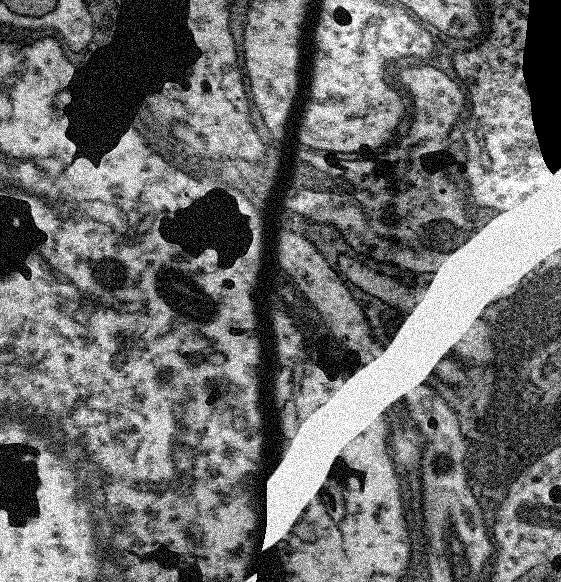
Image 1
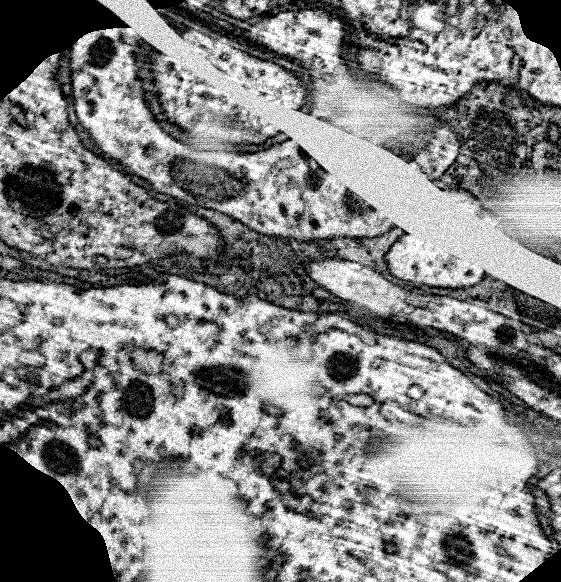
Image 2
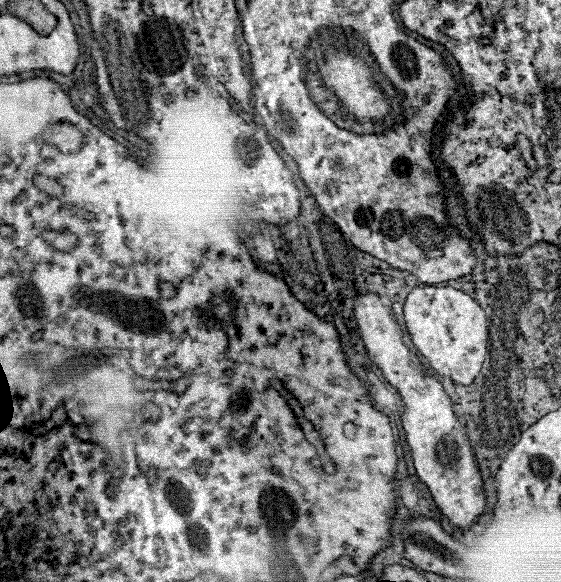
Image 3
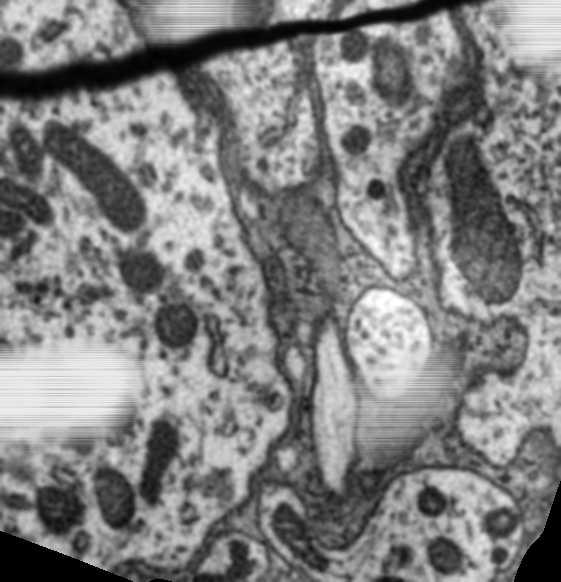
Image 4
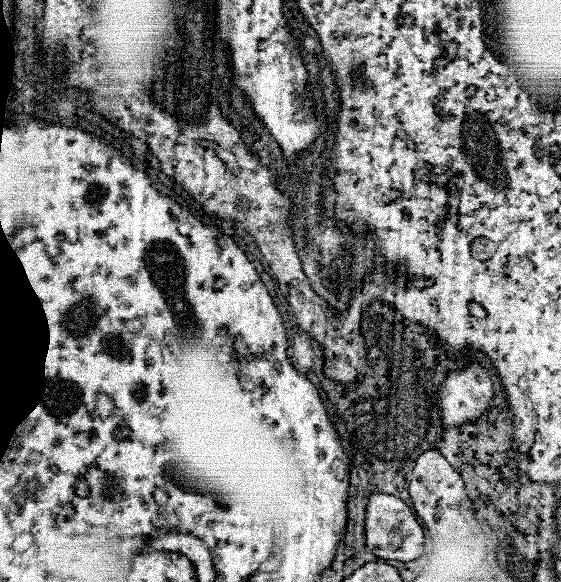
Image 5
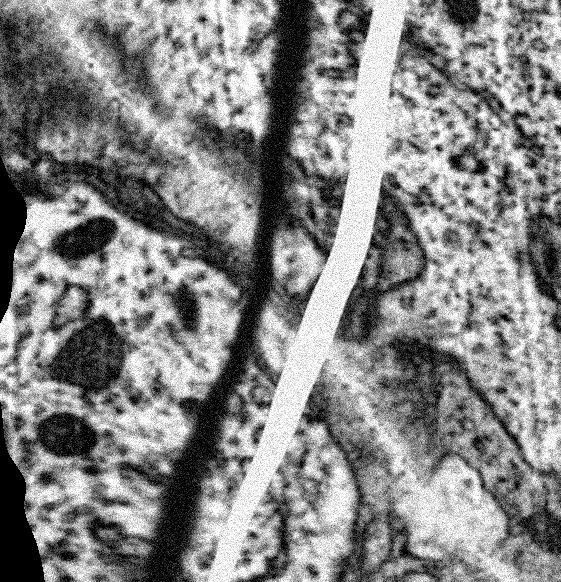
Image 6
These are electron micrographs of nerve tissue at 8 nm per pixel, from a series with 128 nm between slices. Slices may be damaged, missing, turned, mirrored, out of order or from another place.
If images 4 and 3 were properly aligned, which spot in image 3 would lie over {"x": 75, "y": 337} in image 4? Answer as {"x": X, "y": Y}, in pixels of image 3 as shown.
{"x": 154, "y": 453}

